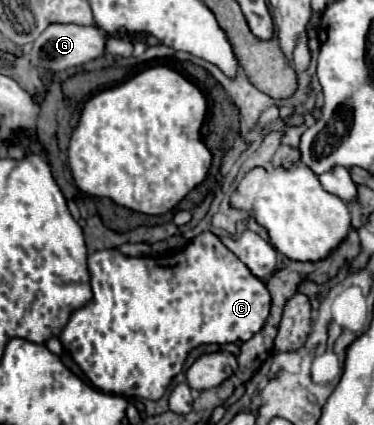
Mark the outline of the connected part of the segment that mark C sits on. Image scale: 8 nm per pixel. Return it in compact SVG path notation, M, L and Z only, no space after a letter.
M201 233L197 235L195 239L191 239L191 243L175 253L175 265L169 263L169 261L163 261L163 259L153 259L153 257L125 257L123 253L119 253L117 249L105 249L105 251L95 251L87 257L87 267L89 267L89 273L91 273L91 291L93 291L93 297L87 305L83 305L81 309L73 311L69 323L65 325L63 333L59 335L63 347L73 355L75 363L83 369L83 373L89 377L89 381L105 391L105 393L115 393L115 395L123 395L123 397L145 397L145 399L159 399L171 379L183 369L183 361L187 357L187 353L191 349L195 349L197 345L203 345L203 343L219 343L219 345L225 345L225 343L245 343L247 339L251 339L253 333L259 333L265 325L265 319L269 315L269 307L271 307L271 295L267 291L267 287L255 277L251 275L251 271L213 235L213 233Z

